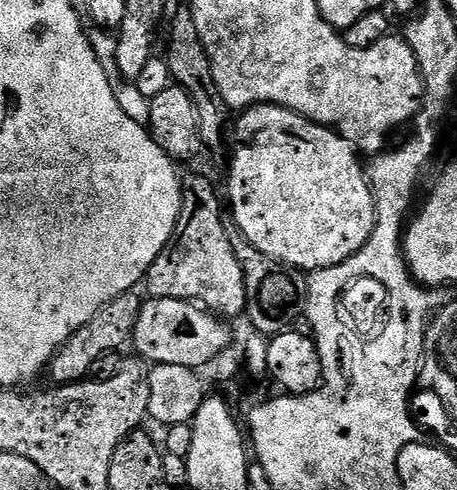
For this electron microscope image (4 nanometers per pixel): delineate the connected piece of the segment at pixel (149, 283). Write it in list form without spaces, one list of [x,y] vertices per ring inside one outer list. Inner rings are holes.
[[[207,178],[182,179],[183,199],[181,200],[181,212],[175,225],[175,231],[165,248],[153,260],[153,264],[147,269],[145,275],[145,287],[151,298],[172,298],[173,300],[185,300],[194,302],[216,316],[232,320],[244,313],[247,309],[247,293],[245,292],[245,280],[241,272],[241,264],[231,247],[231,241],[227,235],[227,226],[223,222],[225,210],[219,207],[221,194],[215,191],[215,186]]]

